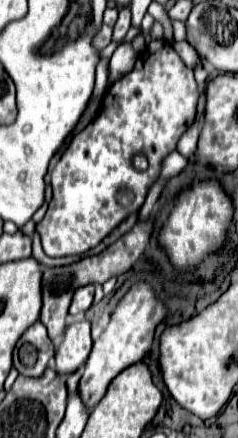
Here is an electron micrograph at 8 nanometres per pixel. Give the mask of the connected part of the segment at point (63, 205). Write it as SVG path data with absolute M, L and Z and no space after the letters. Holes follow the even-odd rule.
M160 39L150 41L146 47L148 51L142 51L138 55L134 69L128 75L124 75L120 81L116 81L112 87L108 87L96 119L72 139L68 151L62 155L62 159L52 171L54 197L48 205L44 219L36 225L36 231L40 233L42 239L42 247L50 257L88 253L104 237L108 237L112 229L120 225L120 221L124 221L130 213L138 211L146 199L150 185L156 181L160 173L162 159L176 149L178 139L194 121L198 87L192 69L184 65L180 55L172 49L168 41L160 41ZM138 153L146 155L150 163L146 171L138 171L132 165L132 157Z

